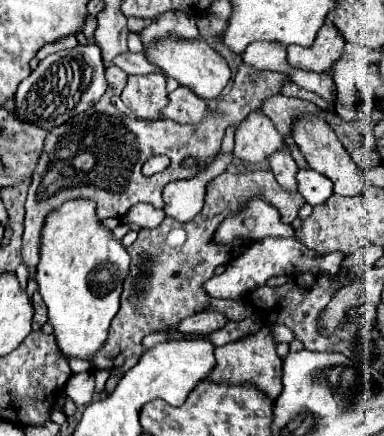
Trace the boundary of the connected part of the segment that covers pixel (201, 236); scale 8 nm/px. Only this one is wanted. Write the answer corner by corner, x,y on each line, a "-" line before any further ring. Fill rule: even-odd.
256,170
256,172
244,172
244,174
224,172
208,184
204,208
192,222
180,224
174,218
166,216
160,226
152,230
142,228
138,232
136,242
126,248
132,262
130,262
128,276
124,280
124,290
120,296
120,310
112,320
108,342
92,360
92,368
104,368
110,372
110,378
106,382
106,394
114,392
114,388
118,386
126,358
130,358
132,354
142,356
148,350
142,346
144,336
154,334
154,332
164,332
168,338
172,338
172,334
178,330
180,320
208,308
208,304
212,302
212,296
204,294
204,282
214,276
214,268
218,264
227,265
230,260
234,260
249,246
249,243
241,238
230,244
214,246
210,244
212,234
218,228
218,224
230,212
236,210
238,202
244,202
254,194
262,194
270,204
274,204
280,210
282,220
288,224
294,218
298,218
298,210
304,206
304,198
298,192
286,192
284,188
280,188
280,184
274,180
270,170
266,172
-
174,226
186,230
186,240
180,246
166,244
166,236

